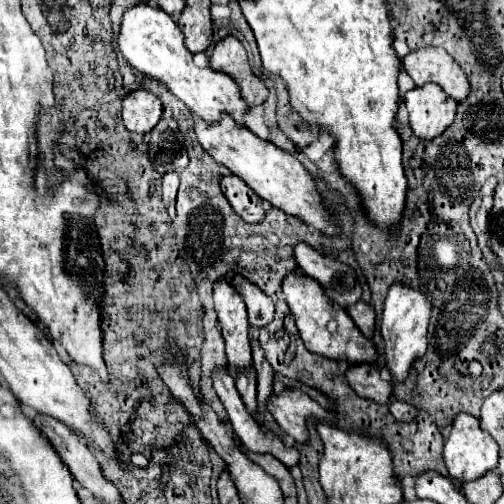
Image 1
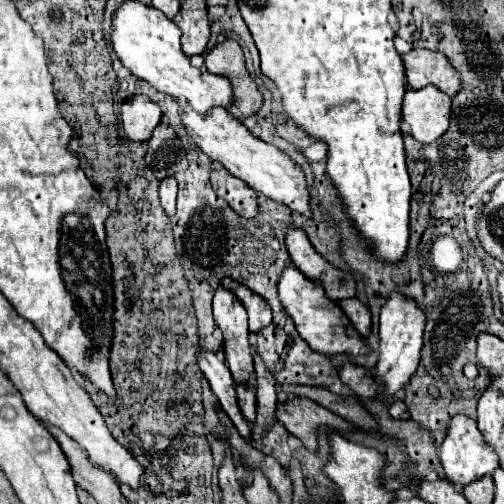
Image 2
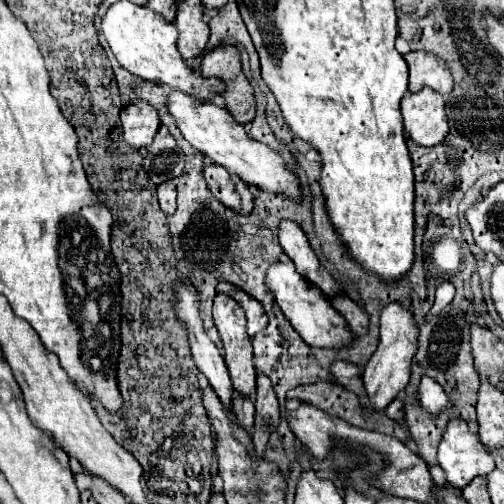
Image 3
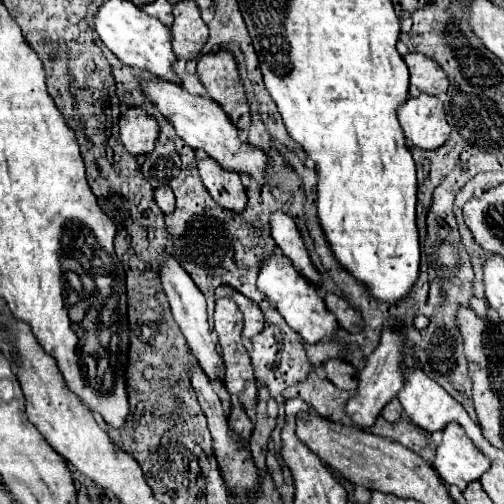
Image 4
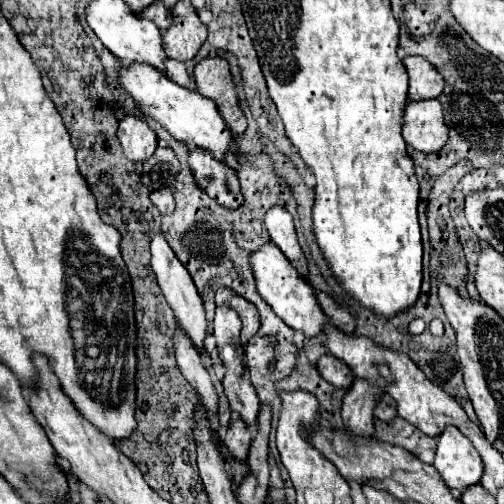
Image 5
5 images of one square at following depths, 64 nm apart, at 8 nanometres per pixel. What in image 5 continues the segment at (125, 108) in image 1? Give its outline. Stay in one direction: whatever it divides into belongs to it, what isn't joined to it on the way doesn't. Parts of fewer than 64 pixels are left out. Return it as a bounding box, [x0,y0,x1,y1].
[118,114,156,162]

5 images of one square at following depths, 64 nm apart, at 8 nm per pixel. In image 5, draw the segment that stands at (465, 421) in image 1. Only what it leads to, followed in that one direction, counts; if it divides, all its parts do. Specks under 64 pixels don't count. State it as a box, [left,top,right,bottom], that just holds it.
[434,426,484,492]

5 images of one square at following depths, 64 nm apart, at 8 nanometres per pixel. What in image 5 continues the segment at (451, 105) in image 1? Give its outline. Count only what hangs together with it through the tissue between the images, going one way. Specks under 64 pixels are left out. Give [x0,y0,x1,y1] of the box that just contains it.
[402,98,448,152]

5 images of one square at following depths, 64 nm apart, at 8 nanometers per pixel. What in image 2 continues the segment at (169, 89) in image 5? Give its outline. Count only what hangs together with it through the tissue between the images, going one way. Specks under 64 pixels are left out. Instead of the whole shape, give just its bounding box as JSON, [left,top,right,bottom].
[182,106,312,218]

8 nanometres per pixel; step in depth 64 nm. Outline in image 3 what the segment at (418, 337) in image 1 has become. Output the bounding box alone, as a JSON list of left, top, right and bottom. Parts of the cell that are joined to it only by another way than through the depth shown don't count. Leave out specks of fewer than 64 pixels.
[364,304,418,410]

